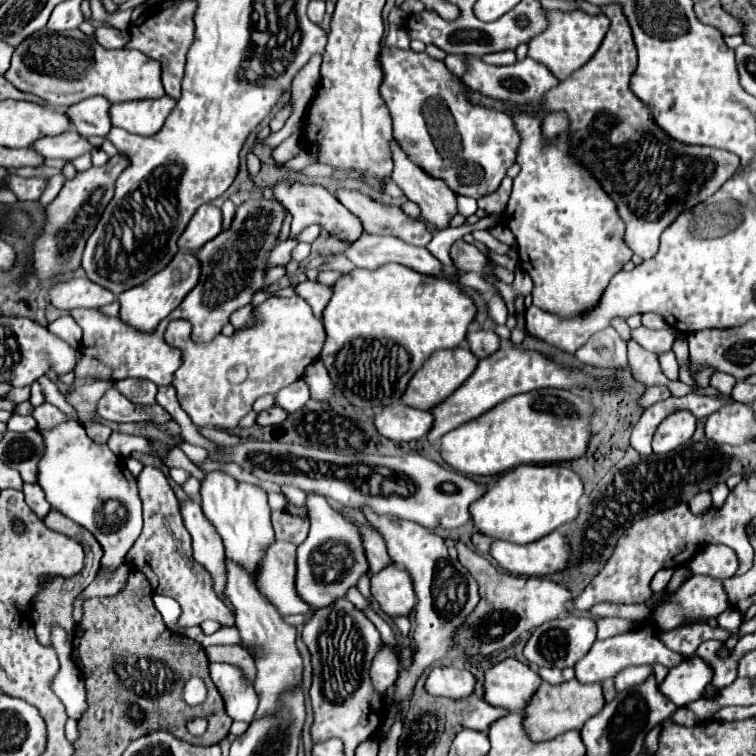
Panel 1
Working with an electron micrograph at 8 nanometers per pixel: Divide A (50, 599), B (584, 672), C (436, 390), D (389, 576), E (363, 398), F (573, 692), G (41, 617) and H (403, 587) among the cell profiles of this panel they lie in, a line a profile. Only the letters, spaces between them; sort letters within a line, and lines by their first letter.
A G
B
C
D H
E
F

